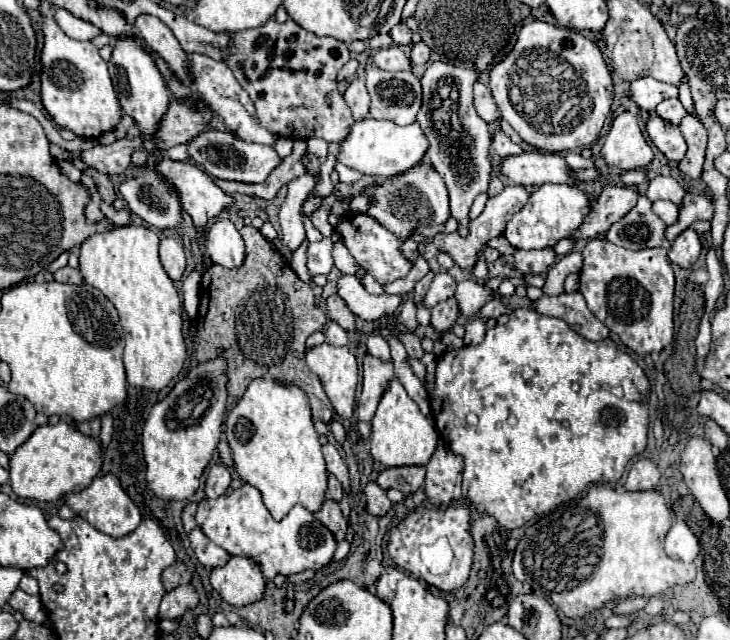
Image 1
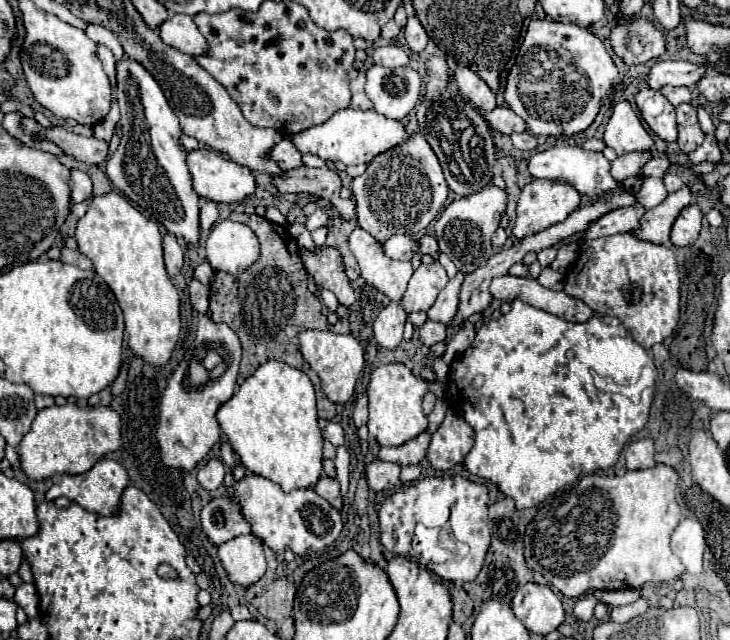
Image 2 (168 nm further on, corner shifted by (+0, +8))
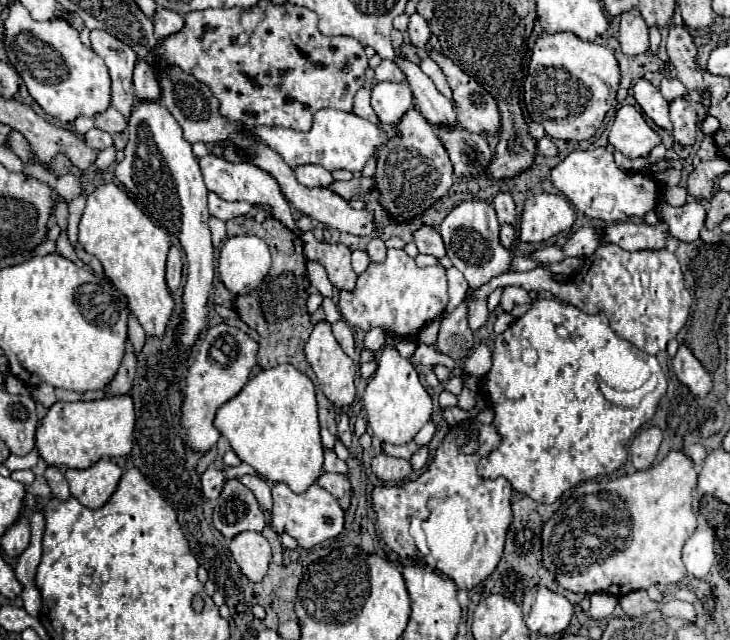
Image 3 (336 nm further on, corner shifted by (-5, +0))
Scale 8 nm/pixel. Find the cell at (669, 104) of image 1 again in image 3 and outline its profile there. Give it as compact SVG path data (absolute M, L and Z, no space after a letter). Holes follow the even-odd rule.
M665 77L665 79L661 79L659 89L661 89L661 95L663 95L667 101L673 101L673 99L683 97L683 95L687 93L687 89L683 89L683 83L681 83L679 79L675 79L675 77Z

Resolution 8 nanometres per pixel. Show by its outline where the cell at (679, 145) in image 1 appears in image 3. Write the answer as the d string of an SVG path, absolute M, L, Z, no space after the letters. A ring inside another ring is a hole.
M639 79L633 85L633 97L641 105L641 109L647 113L647 117L651 117L659 127L669 129L669 131L673 129L671 119L669 119L669 103L663 99L657 87L653 87L645 79Z

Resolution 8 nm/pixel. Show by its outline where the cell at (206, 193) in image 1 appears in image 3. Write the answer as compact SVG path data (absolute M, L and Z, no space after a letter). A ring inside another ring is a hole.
M215 155L201 157L199 165L201 165L201 173L203 173L203 179L205 179L205 185L209 191L217 193L225 201L247 201L251 205L267 205L275 219L279 219L285 227L289 227L291 231L301 235L301 231L295 227L295 221L291 217L289 201L283 195L283 191L279 189L279 183L273 175L269 175L267 171L259 169L253 163L229 163L221 157L215 157Z

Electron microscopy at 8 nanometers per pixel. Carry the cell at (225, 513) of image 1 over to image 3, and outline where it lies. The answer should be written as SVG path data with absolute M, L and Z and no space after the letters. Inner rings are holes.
M277 483L273 487L273 509L271 509L271 525L275 533L287 531L291 537L299 541L303 549L311 549L325 539L337 537L343 531L343 509L335 501L331 493L313 483L305 493L293 493L287 485Z

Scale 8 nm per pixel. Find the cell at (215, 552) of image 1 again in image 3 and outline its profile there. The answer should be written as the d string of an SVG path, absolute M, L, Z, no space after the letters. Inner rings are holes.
M239 477L225 481L223 493L213 511L213 525L227 541L231 541L237 533L243 531L261 533L267 525L259 501L251 493L251 489L247 489L239 481Z

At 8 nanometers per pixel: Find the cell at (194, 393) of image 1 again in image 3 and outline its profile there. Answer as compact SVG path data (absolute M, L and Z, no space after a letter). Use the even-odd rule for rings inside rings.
M227 323L209 327L205 339L201 339L193 363L187 369L185 387L183 387L183 407L181 407L183 425L187 429L189 443L195 451L199 453L209 451L221 437L221 433L213 427L215 413L225 401L233 399L249 381L249 375L257 363L257 349L259 343L253 337L249 337L239 327Z

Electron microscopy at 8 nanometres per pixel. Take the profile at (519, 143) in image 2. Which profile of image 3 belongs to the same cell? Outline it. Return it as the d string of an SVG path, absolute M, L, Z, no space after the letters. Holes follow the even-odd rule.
M543 137L543 139L537 141L537 153L543 155L543 157L555 157L555 155L559 153L559 149L557 149L557 145L553 143L551 137Z

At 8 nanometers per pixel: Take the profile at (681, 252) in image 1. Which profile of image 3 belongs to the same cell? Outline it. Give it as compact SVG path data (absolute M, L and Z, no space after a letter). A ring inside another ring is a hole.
M689 201L681 207L663 203L657 209L657 215L669 225L669 233L685 243L699 239L699 231L705 225L705 207L699 201Z

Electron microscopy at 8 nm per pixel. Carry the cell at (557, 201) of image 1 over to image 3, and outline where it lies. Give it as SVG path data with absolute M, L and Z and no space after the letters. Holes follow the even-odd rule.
M539 193L523 205L519 239L525 243L543 243L559 233L571 231L573 223L575 211L563 195Z

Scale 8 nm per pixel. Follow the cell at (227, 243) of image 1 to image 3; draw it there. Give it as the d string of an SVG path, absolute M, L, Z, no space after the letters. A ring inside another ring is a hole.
M239 235L225 241L219 257L219 277L233 293L251 293L269 273L271 255L263 239L253 235Z

